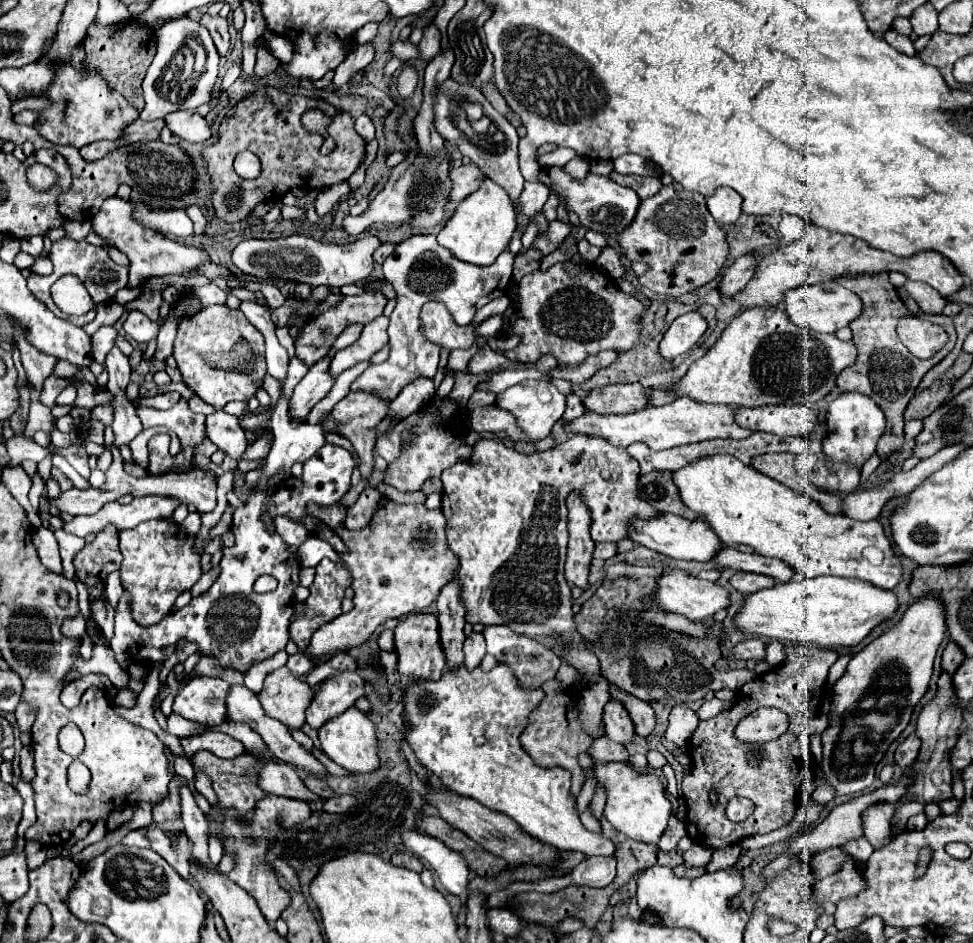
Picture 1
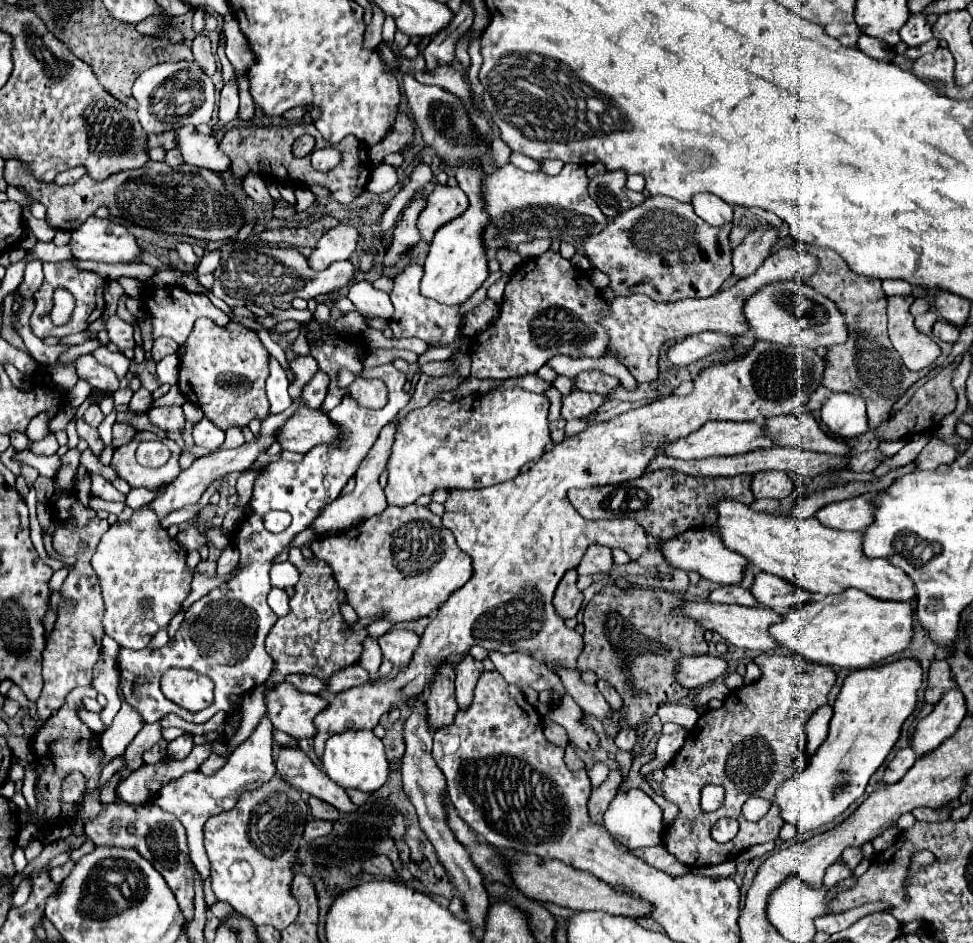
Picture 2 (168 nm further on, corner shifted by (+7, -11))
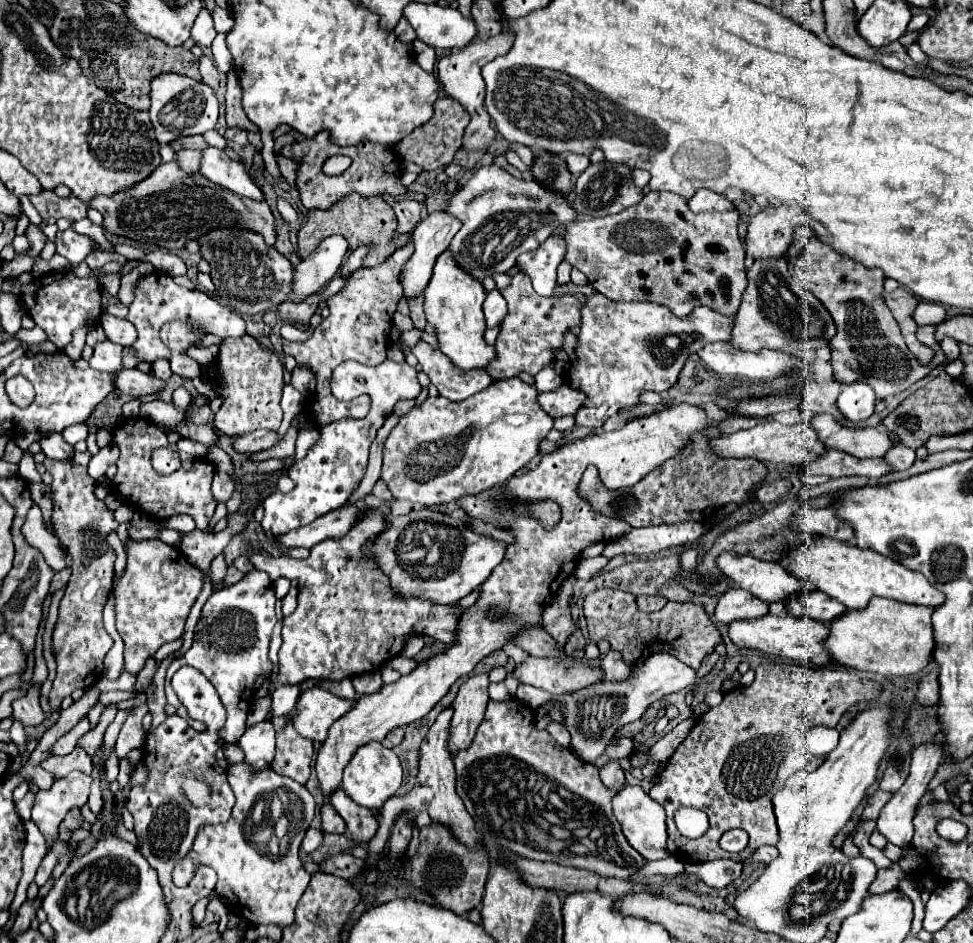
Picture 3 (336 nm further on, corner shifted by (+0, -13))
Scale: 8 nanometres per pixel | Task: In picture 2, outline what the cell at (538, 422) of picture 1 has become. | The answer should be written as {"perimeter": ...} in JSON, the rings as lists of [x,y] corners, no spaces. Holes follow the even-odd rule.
{"perimeter":[[[512,387],[494,389],[486,395],[468,395],[454,403],[432,399],[426,407],[410,411],[408,417],[396,427],[392,453],[386,463],[388,485],[384,493],[388,505],[406,507],[412,505],[420,495],[432,495],[436,489],[482,489],[512,479],[526,463],[540,459],[550,443],[548,407],[550,401],[546,395]]]}

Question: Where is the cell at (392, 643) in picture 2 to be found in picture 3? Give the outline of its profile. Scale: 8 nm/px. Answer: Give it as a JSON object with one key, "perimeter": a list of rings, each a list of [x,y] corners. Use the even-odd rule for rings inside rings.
{"perimeter":[[[409,635],[407,641],[405,641],[405,645],[403,645],[401,655],[403,657],[415,657],[423,649],[423,645],[425,645],[425,639],[421,635]]]}

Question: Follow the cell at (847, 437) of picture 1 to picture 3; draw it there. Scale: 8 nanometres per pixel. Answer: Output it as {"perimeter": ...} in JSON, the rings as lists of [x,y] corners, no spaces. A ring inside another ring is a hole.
{"perimeter":[[[857,381],[853,385],[845,385],[841,395],[839,395],[837,407],[839,407],[839,411],[843,413],[843,417],[847,421],[851,421],[851,423],[865,421],[865,419],[869,419],[873,415],[875,393],[863,381]]]}

